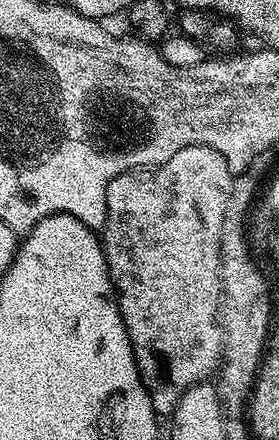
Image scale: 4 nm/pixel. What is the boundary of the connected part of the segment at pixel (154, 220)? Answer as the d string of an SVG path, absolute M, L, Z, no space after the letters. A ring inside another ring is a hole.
M194 144L188 148L177 150L177 154L173 154L173 158L169 158L169 162L152 167L150 170L126 172L113 178L113 182L109 182L107 217L101 229L105 262L111 275L114 295L119 301L125 330L129 334L131 345L135 351L135 361L139 367L139 373L143 375L143 384L147 387L149 398L153 402L153 410L163 418L170 417L174 413L177 402L181 402L183 395L193 385L204 383L218 369L219 360L222 358L222 335L217 331L217 308L220 300L216 297L216 257L220 254L221 222L225 222L225 210L227 209L227 199L231 193L232 179L231 167L221 154L217 154L217 150L204 144Z

